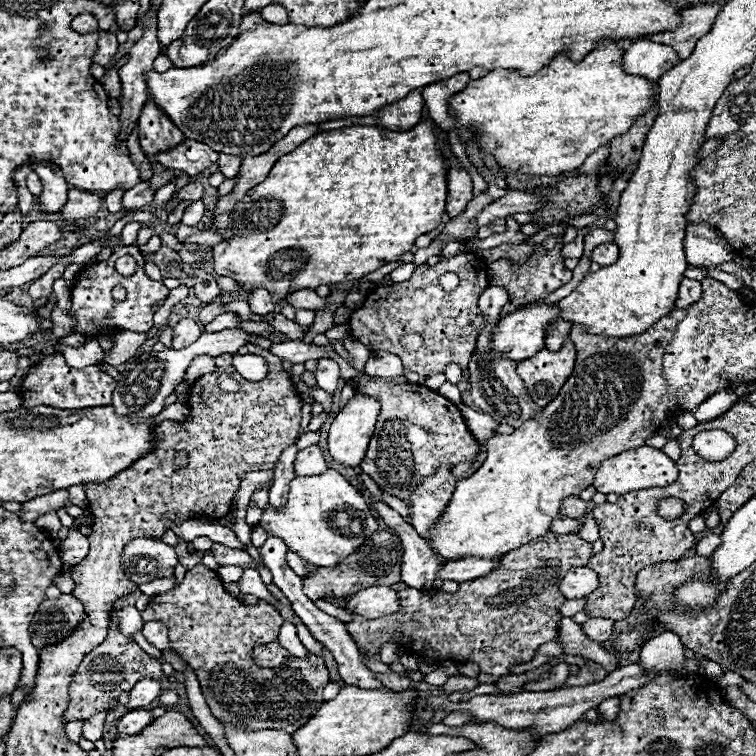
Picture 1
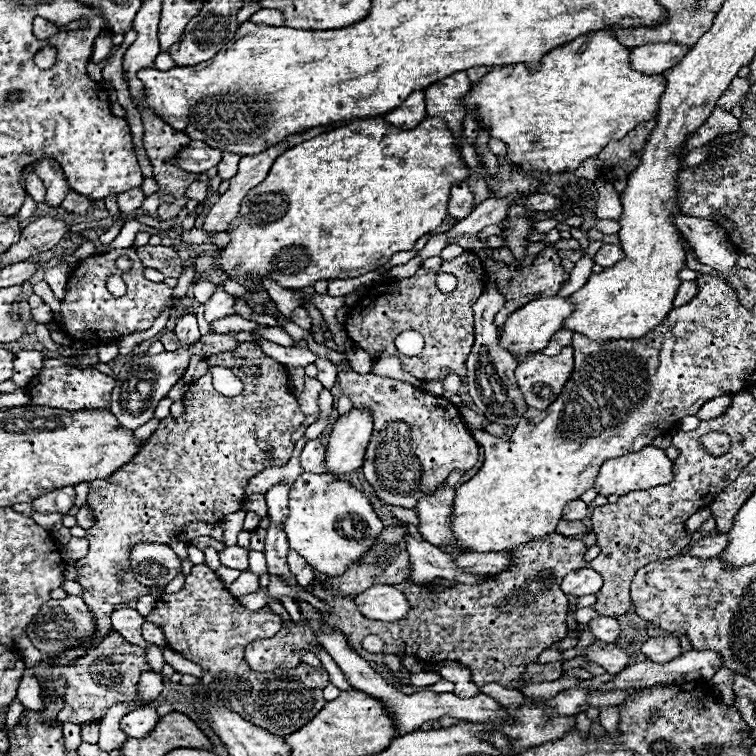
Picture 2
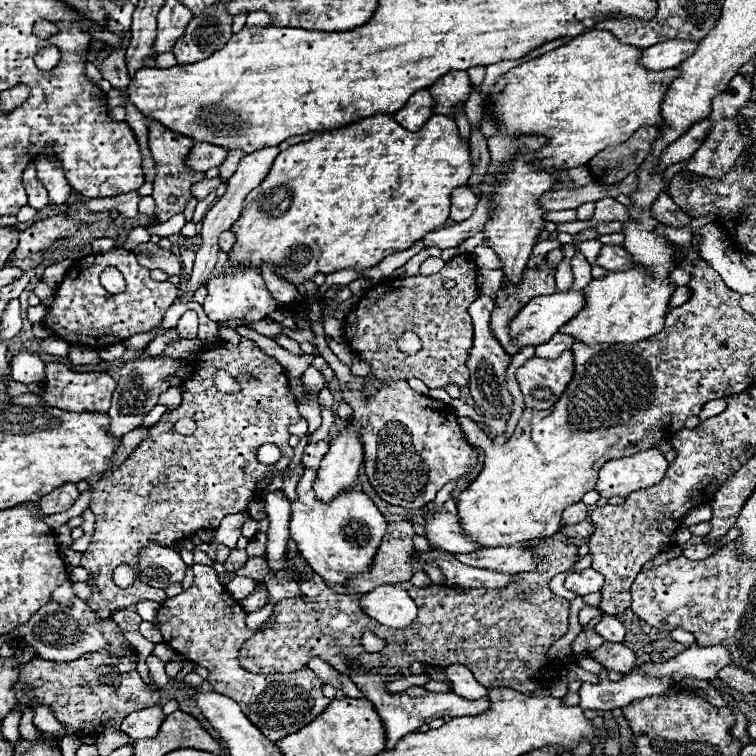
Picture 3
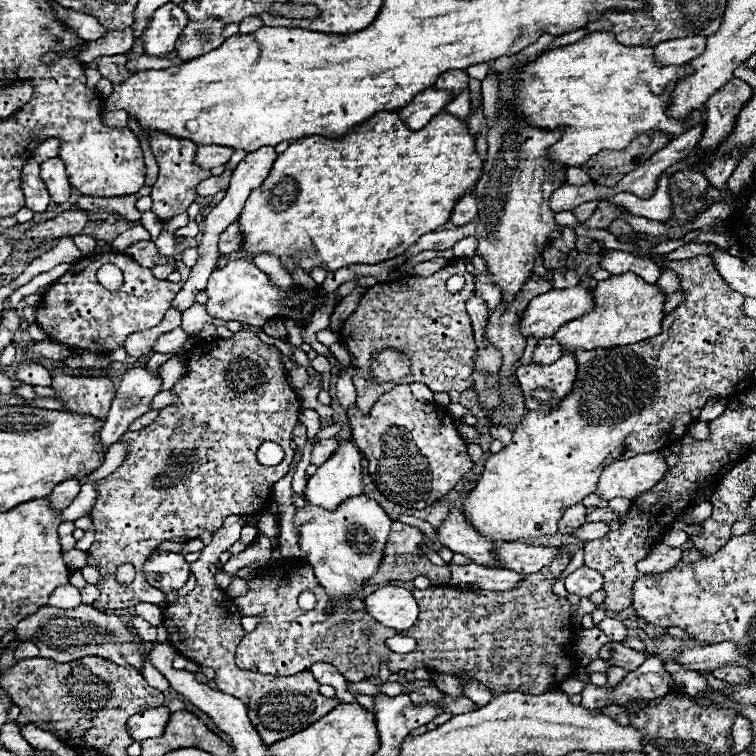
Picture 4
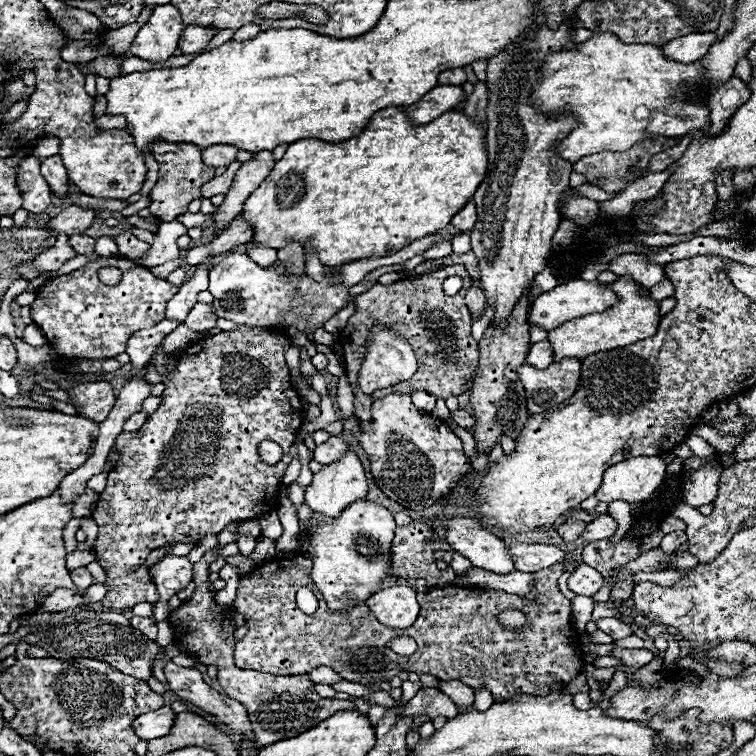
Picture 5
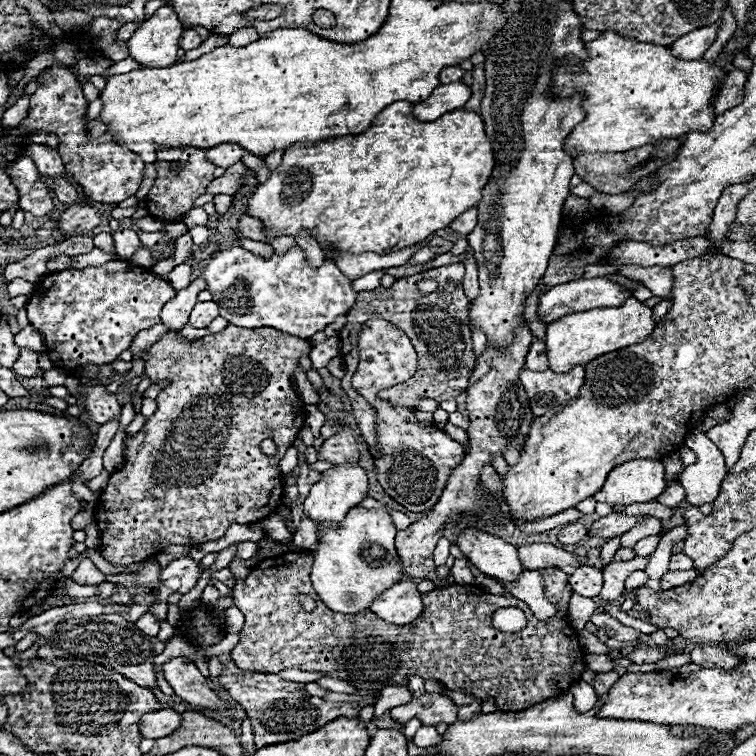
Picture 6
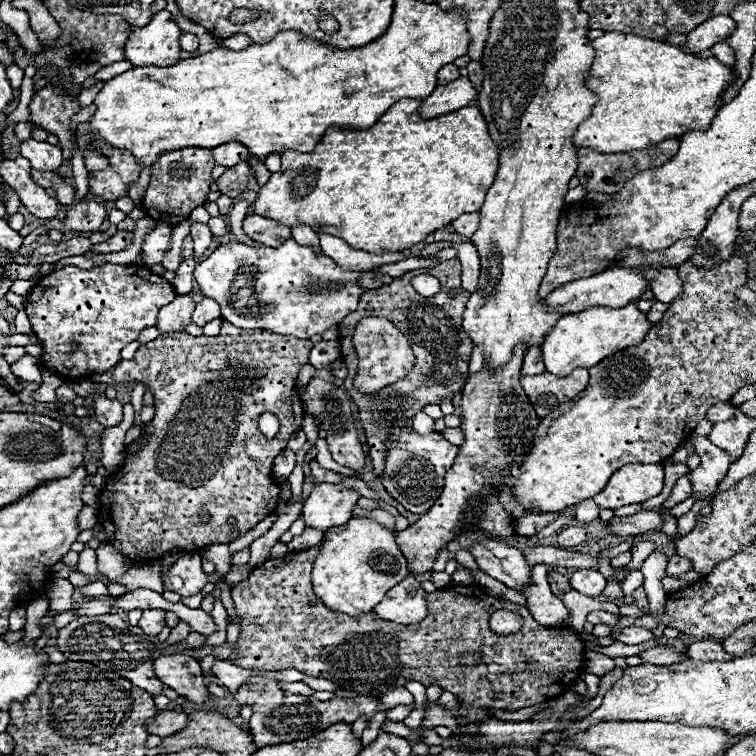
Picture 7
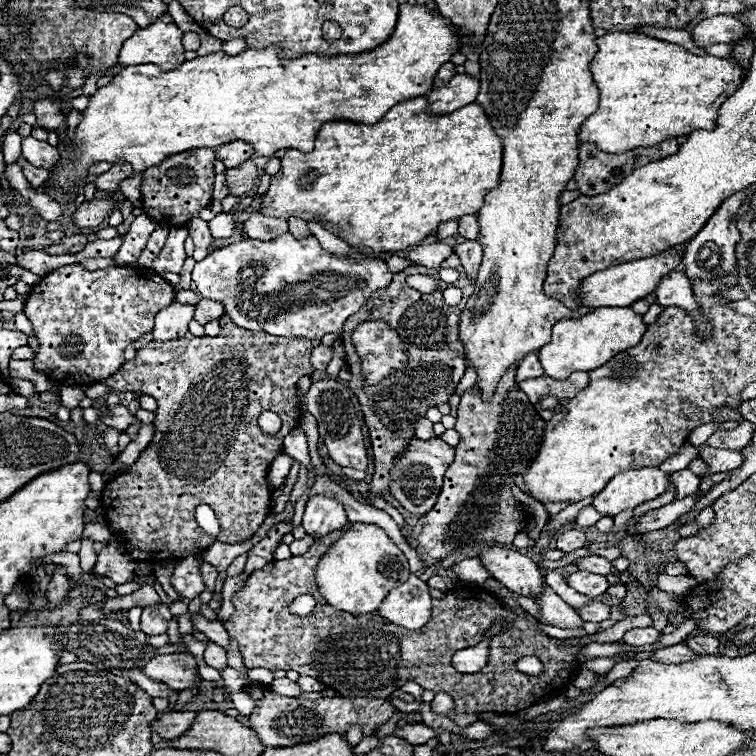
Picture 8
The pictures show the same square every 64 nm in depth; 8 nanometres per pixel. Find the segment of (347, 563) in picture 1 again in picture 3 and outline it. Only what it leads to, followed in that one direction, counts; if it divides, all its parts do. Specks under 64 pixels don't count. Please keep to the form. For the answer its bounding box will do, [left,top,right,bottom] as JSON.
[342,522,444,594]

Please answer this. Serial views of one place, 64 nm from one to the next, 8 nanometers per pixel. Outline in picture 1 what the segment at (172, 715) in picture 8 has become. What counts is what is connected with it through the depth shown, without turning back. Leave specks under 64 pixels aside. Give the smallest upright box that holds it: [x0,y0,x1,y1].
[116,710,152,734]

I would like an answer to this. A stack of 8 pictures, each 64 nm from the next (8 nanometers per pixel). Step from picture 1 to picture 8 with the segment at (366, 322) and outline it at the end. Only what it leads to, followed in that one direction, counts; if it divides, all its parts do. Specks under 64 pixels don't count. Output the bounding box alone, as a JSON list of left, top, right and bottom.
[342,254,474,496]

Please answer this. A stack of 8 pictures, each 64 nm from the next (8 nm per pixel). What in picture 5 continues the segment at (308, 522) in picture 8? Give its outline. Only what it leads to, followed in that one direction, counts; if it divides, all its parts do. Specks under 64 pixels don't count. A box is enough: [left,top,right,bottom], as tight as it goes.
[306,450,368,516]

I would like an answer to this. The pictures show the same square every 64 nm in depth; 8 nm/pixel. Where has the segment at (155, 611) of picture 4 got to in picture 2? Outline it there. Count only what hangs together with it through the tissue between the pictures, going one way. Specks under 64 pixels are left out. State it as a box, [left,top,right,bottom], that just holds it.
[136,595,156,617]

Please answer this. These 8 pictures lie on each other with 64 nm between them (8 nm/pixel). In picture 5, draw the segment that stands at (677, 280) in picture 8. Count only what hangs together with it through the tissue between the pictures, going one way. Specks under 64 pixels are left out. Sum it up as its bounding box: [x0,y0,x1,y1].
[608,254,666,288]

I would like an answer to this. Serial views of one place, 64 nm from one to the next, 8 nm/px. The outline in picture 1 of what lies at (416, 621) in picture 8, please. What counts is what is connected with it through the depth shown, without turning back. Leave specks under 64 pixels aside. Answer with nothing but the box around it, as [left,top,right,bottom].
[346,586,400,620]

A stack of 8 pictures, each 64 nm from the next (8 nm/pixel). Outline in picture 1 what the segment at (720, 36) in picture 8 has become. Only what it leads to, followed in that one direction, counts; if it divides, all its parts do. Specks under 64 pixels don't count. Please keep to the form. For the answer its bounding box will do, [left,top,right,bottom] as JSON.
[624,40,678,80]

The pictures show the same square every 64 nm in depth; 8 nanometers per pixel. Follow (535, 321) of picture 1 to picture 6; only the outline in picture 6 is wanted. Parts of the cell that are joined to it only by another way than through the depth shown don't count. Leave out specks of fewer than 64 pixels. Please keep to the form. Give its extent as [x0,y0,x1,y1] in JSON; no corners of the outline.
[538,276,632,324]

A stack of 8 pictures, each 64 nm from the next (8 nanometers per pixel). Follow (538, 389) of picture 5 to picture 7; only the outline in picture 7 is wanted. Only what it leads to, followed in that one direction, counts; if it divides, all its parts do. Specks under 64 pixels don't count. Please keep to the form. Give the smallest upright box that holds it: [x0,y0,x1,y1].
[520,368,588,418]

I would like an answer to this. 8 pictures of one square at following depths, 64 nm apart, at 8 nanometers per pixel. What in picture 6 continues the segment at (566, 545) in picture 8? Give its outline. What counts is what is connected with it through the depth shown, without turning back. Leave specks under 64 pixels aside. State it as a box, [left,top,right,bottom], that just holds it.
[558,522,586,544]

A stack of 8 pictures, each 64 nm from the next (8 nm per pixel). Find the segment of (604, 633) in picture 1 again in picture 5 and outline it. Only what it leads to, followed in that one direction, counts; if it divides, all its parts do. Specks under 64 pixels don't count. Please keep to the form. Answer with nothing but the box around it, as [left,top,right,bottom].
[596,618,632,640]

